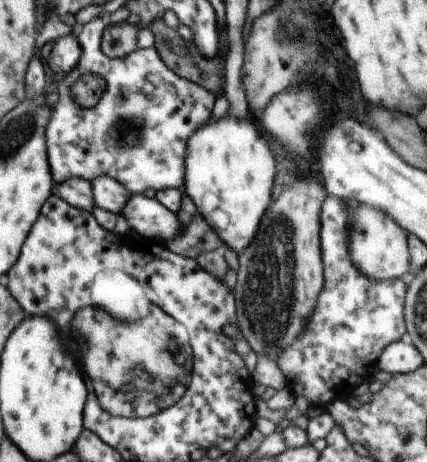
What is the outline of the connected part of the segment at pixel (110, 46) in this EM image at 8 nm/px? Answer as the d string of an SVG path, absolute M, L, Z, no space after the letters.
M124 21L110 24L102 37L102 49L109 57L124 58L138 50L136 36L140 27Z

